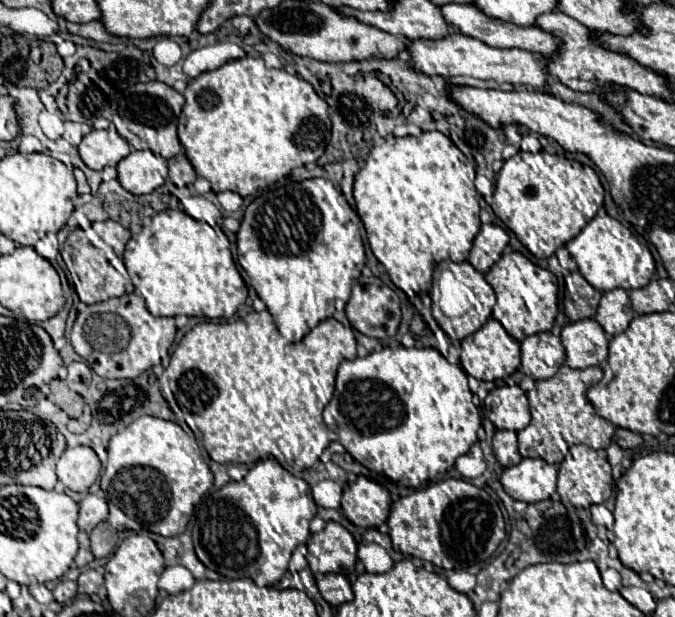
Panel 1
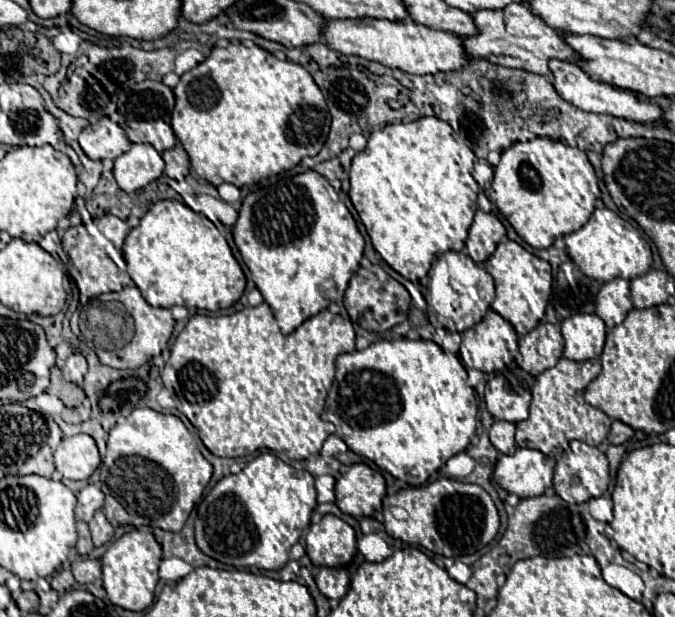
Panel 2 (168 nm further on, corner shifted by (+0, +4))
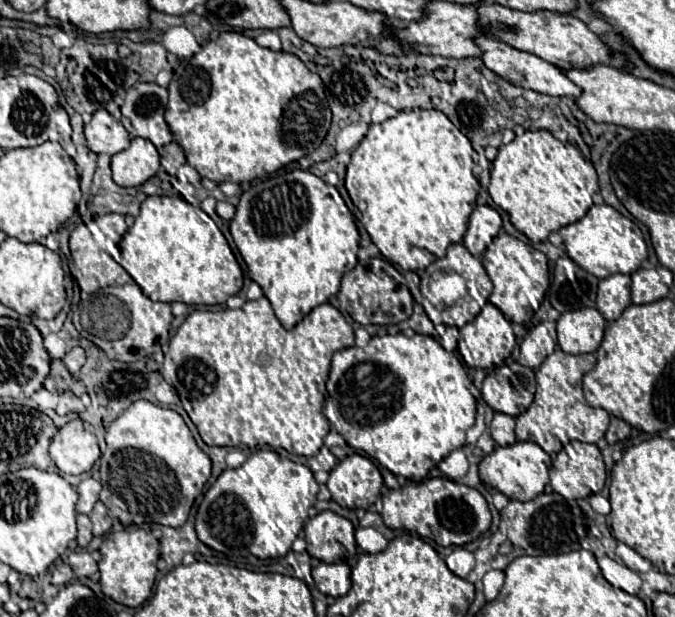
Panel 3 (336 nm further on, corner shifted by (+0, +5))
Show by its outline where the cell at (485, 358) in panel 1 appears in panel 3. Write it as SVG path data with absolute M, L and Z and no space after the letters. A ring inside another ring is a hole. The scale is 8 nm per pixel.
M485 303L481 313L459 330L458 351L464 363L470 368L491 369L505 363L515 347L515 335L511 329L511 321L491 303Z

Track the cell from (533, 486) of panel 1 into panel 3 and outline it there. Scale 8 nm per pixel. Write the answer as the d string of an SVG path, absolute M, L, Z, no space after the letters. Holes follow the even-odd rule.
M517 441L509 447L497 447L493 453L485 455L479 463L479 477L483 483L499 489L509 499L531 501L541 495L545 485L549 483L549 467L551 457L537 443Z

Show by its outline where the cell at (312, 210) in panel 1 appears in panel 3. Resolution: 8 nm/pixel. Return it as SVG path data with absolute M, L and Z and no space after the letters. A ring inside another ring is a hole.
M283 171L255 181L241 195L229 229L241 257L247 263L251 279L259 283L265 295L269 293L275 315L285 329L293 329L315 305L327 303L331 295L337 295L343 273L357 265L359 231L353 215L337 189L311 171Z

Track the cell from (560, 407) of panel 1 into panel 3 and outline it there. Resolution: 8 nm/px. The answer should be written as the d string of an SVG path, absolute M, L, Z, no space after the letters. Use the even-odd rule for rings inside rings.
M555 349L555 353L551 353L535 372L537 388L534 400L531 407L517 417L517 439L539 443L541 449L549 455L563 449L564 439L567 439L567 444L570 443L570 439L577 439L583 443L597 443L609 427L609 415L603 409L587 405L583 397L581 379L593 367L595 355L569 355L561 349Z

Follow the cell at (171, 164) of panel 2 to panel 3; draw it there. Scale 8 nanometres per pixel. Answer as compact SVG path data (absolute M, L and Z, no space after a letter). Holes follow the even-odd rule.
M175 141L167 143L165 147L161 147L161 149L159 149L159 153L161 153L161 167L163 167L169 175L175 175L175 173L177 173L177 169L185 163L183 149L181 149Z

